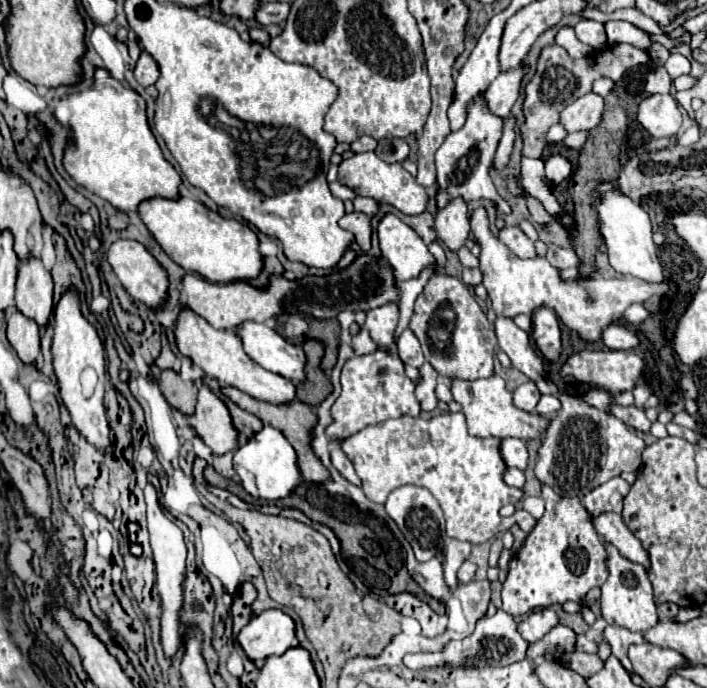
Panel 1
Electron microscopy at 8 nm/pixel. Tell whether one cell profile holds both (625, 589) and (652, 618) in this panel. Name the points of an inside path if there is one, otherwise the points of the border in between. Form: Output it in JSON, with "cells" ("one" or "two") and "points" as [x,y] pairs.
{"cells":"one","points":[[628,608]]}

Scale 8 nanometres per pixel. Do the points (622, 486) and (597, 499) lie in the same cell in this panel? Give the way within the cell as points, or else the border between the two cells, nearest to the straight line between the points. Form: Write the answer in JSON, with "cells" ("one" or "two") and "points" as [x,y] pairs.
{"cells":"one","points":[[615,481]]}

